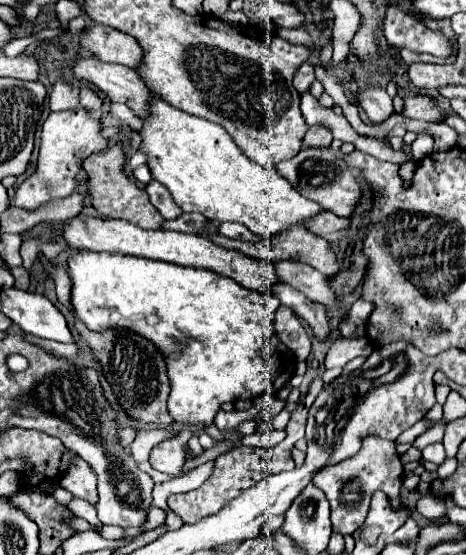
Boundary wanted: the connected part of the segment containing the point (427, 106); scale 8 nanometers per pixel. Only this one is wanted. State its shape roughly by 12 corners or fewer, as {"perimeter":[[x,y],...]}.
{"perimeter":[[424,95],[404,97],[402,115],[434,121],[438,103]]}

